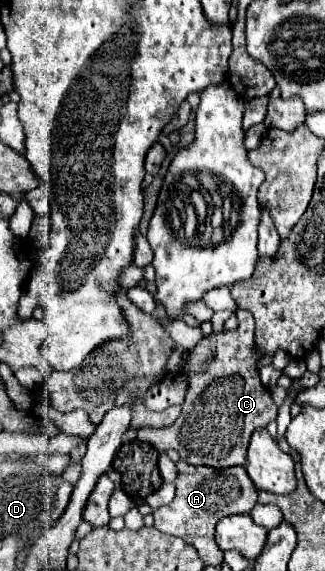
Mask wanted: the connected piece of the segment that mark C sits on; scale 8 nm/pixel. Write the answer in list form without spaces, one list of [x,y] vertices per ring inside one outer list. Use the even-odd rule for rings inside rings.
[[[238,309],[238,329],[220,331],[204,337],[186,361],[190,385],[182,403],[180,417],[170,427],[140,427],[138,439],[150,443],[158,451],[174,447],[180,459],[190,465],[206,467],[232,467],[246,461],[246,449],[256,429],[264,429],[278,417],[278,405],[272,401],[270,391],[260,383],[254,357],[254,317]]]

